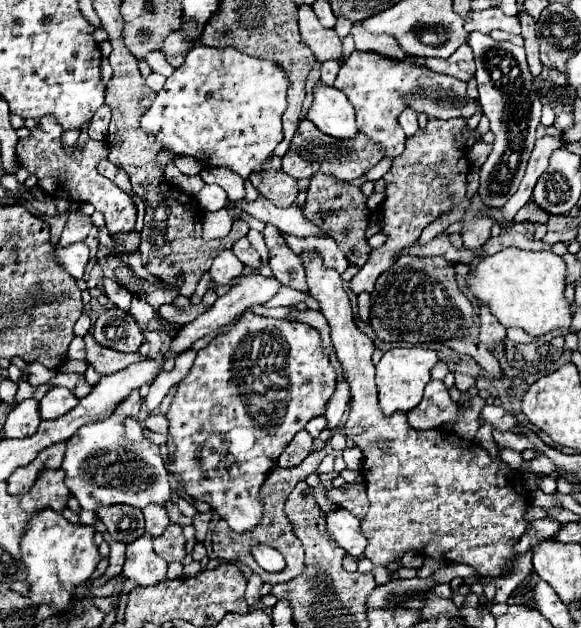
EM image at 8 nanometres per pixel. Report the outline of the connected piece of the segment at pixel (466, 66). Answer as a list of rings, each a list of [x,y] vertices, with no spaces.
[[[463,44],[463,48],[459,48],[453,56],[449,56],[447,60],[441,58],[429,58],[427,66],[435,72],[443,72],[443,74],[451,74],[463,82],[475,78],[475,62],[473,62],[473,52],[467,44]]]

